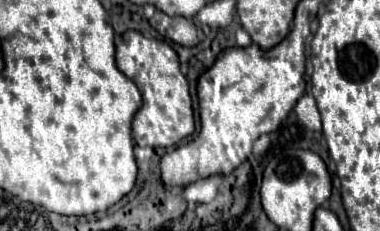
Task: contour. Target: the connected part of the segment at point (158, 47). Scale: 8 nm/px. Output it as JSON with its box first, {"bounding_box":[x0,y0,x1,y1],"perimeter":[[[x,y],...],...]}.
{"bounding_box":[117,30,195,148],"perimeter":[[[127,30],[121,46],[117,46],[117,68],[135,82],[143,96],[143,106],[133,118],[133,140],[139,146],[165,148],[195,132],[189,82],[181,74],[179,56],[167,42],[155,38],[149,40],[135,30]]]}

